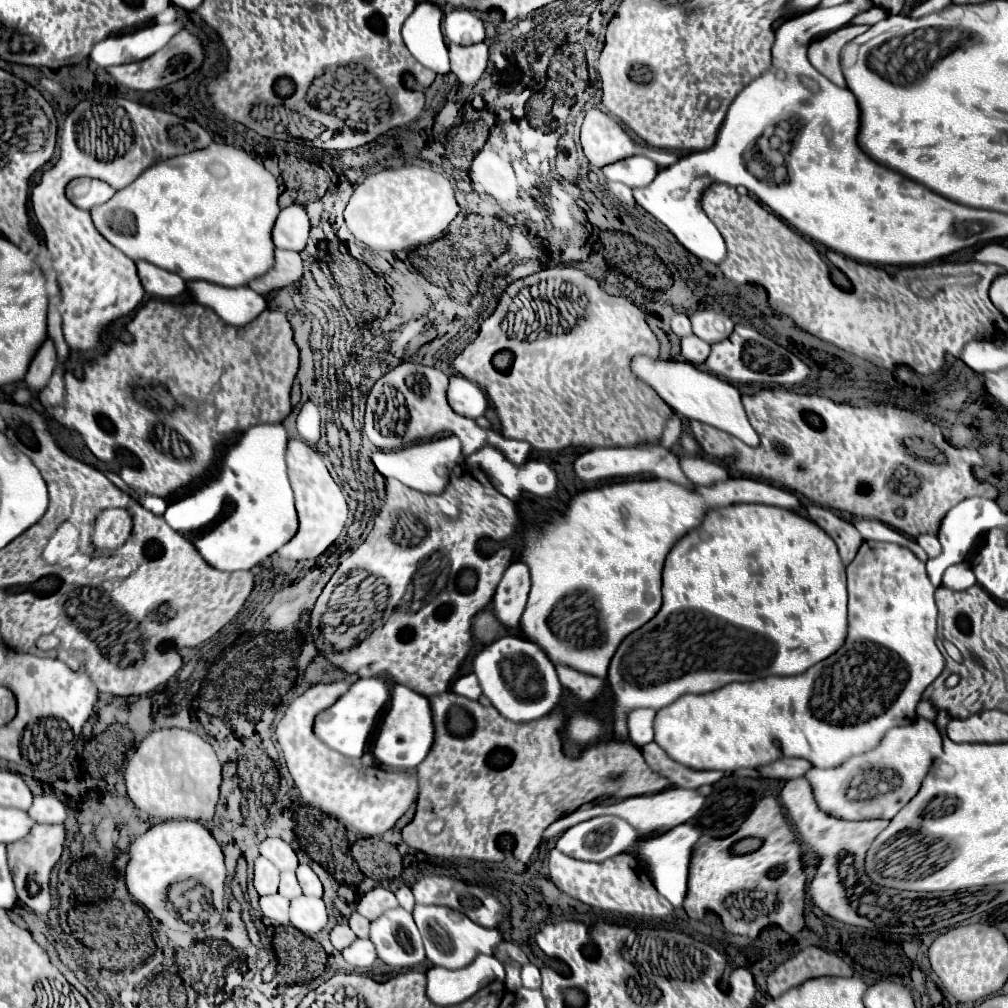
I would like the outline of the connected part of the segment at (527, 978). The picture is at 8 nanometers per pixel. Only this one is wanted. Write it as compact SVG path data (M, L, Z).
M524 965L522 967L522 987L528 987L528 989L540 989L540 969L536 965Z

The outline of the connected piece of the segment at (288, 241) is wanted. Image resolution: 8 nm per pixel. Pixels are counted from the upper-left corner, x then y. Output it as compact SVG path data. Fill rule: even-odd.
M292 203L280 211L272 237L278 249L302 251L306 247L308 233L310 233L310 221L304 207L298 203Z

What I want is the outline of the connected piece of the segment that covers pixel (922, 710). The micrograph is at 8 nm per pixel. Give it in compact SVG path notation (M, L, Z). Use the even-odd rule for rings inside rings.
M920 701L918 705L916 705L916 715L920 717L920 719L926 719L926 721L932 721L934 725L936 725L936 715L938 715L938 711L936 711L936 707L930 703L930 701Z

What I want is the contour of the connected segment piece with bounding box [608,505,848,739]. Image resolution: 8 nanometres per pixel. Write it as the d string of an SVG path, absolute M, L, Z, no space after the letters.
M728 505L728 507L720 507L720 509L714 509L712 513L708 513L708 517L702 521L702 525L698 529L690 531L686 537L682 537L668 553L666 565L664 565L662 595L664 595L664 605L660 609L660 615L656 615L650 621L650 625L644 625L638 631L634 631L632 635L628 635L628 639L622 641L616 655L612 657L612 663L608 669L608 681L616 695L616 699L614 699L614 719L616 719L614 739L628 737L626 723L624 723L628 709L636 709L636 707L662 709L664 705L674 703L678 697L682 697L686 693L708 693L708 691L714 691L718 687L734 683L734 681L754 681L754 679L762 679L768 675L798 675L798 673L810 669L814 663L836 653L846 639L848 593L846 593L846 573L844 573L842 561L838 555L838 547L836 547L834 539L820 525L798 515L796 511L782 509L782 507Z

